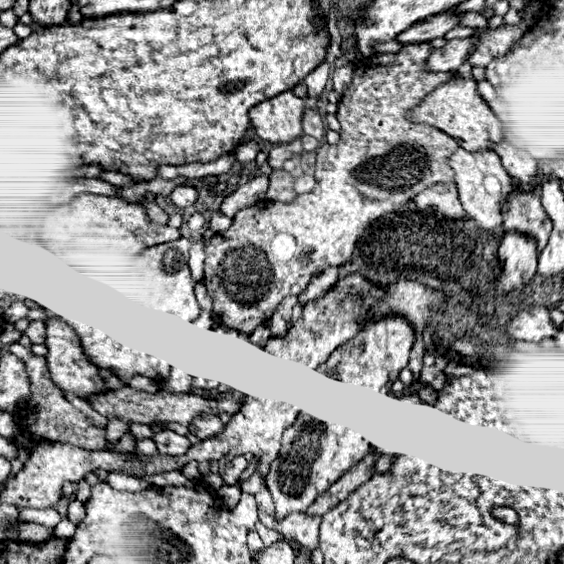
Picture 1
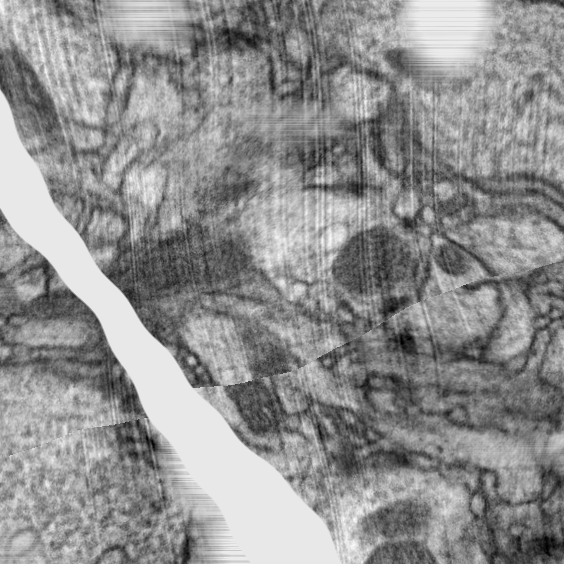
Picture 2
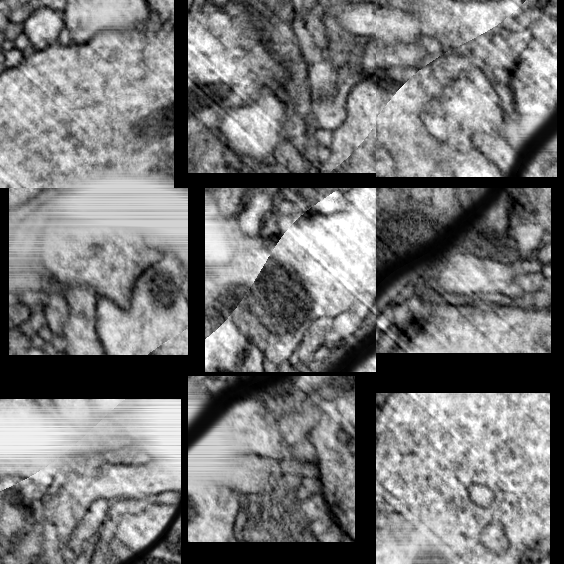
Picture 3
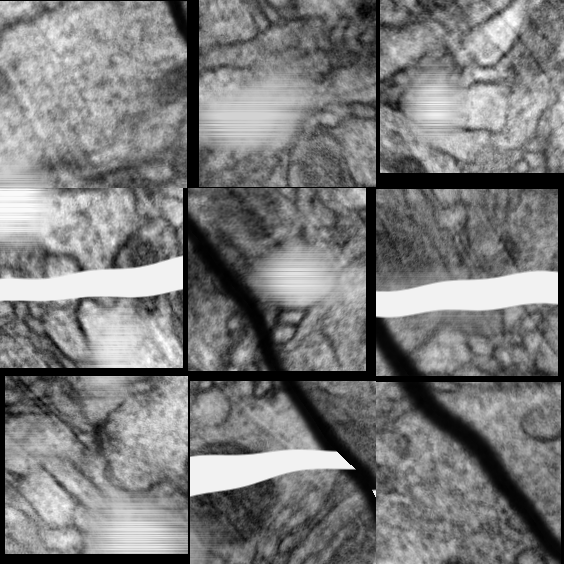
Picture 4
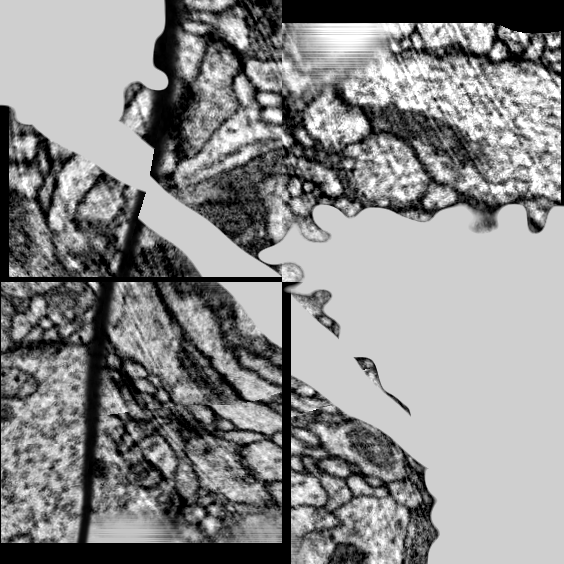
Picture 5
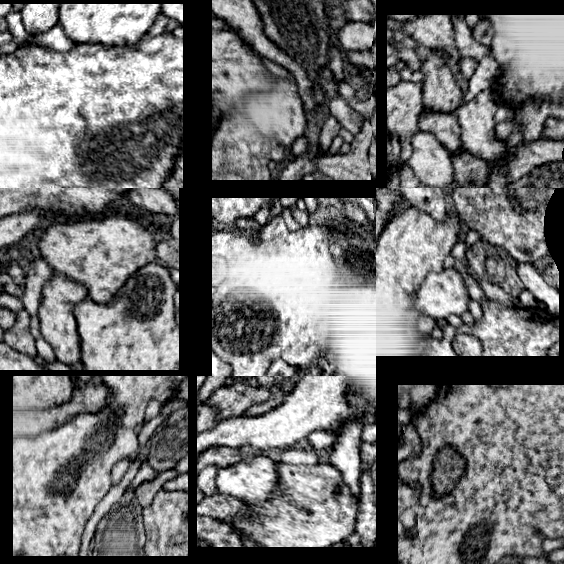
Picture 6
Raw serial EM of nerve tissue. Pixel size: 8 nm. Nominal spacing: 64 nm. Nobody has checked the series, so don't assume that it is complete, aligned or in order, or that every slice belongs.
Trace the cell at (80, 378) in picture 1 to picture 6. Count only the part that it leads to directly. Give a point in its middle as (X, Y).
(61, 293)

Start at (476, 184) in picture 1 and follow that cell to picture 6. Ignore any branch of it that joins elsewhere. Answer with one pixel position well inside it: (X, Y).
(431, 164)

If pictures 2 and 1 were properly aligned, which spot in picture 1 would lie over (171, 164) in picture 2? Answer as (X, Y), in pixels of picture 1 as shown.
(434, 148)

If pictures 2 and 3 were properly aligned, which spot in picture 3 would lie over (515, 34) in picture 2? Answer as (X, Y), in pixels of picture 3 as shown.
(88, 82)

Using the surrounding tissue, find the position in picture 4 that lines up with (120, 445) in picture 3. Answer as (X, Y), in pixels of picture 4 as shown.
(295, 56)

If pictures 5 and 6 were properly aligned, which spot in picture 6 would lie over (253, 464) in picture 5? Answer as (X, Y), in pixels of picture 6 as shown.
(288, 493)

